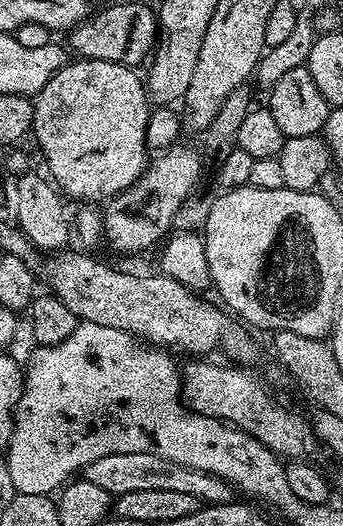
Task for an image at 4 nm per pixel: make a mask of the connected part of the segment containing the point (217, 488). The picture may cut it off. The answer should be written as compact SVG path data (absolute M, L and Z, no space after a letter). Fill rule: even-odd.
M124 451L120 455L104 455L86 465L84 480L96 483L96 487L108 491L115 498L128 491L181 491L186 495L192 495L199 503L228 505L236 497L235 490L224 479L208 475L204 471L180 467L180 463L172 463L172 459L164 459L160 455L148 455L144 451Z

